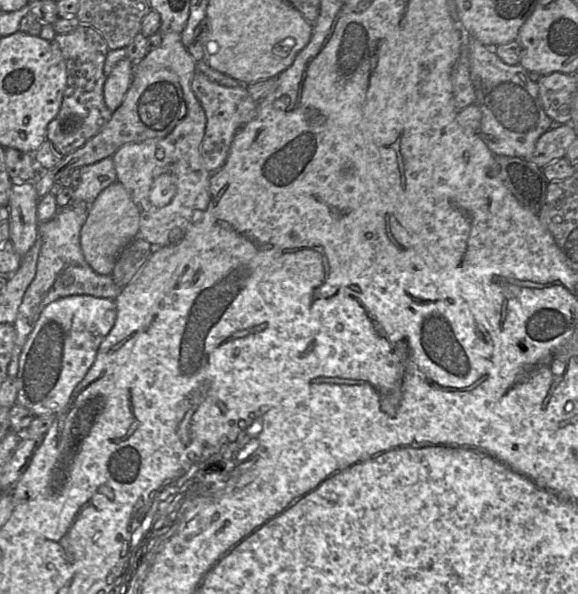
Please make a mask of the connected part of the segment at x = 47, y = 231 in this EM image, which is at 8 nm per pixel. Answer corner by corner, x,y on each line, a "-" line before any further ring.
67,206
59,208
50,220
43,223
38,222
41,249
36,275
23,296
16,320
13,323
16,338
7,370
7,377
9,378
17,378
22,348
48,304
71,295
90,295
114,300
122,289
114,283
111,275
100,275
93,271
83,256
80,246
80,232
87,219
88,210
74,210

